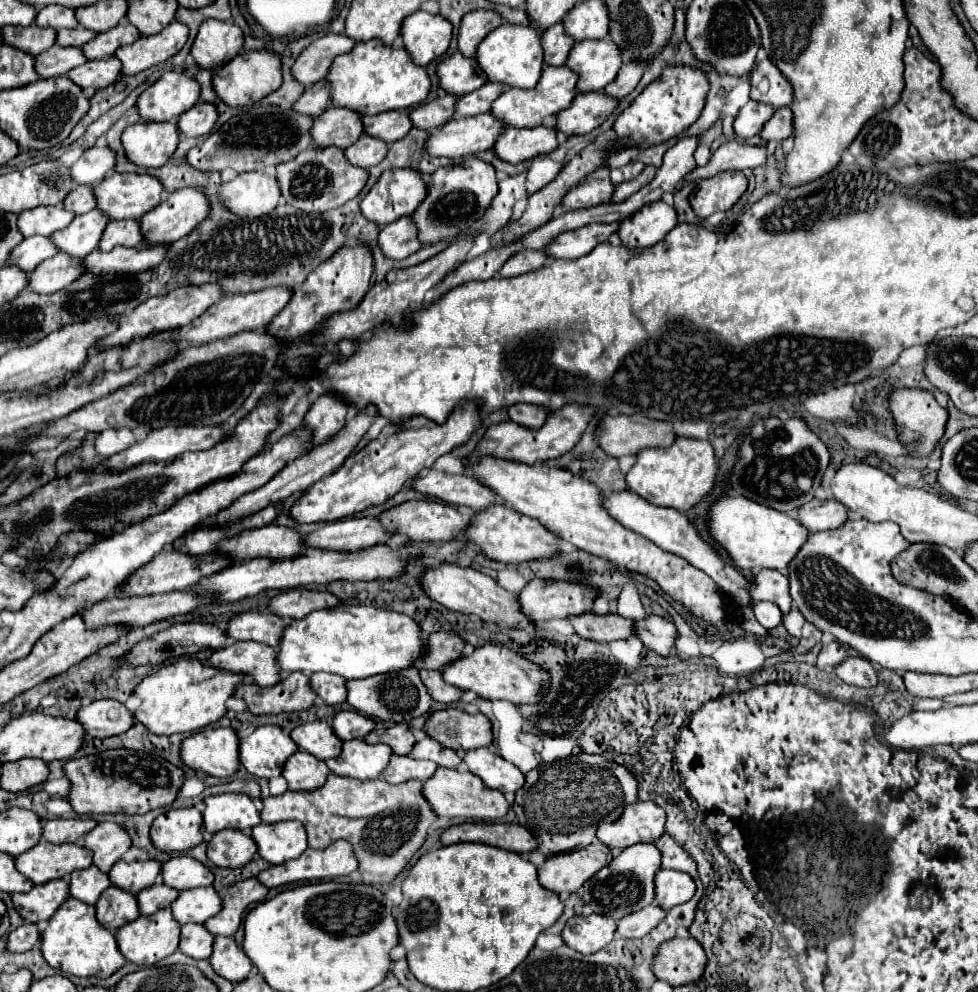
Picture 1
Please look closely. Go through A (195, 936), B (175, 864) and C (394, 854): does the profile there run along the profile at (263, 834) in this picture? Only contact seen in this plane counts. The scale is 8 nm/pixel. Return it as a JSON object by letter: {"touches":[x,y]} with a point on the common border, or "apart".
{"A":"apart","B":"apart","C":{"touches":[291,820]}}

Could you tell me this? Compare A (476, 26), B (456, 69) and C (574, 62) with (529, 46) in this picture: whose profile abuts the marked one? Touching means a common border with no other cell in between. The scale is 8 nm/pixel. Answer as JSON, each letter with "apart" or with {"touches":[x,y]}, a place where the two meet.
{"A":{"touches":[485,37]},"B":{"touches":[480,69]},"C":"apart"}

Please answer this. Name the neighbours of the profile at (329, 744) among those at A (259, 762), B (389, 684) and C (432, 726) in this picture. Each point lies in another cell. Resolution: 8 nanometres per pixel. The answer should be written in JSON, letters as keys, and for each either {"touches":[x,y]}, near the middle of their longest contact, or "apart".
{"A":{"touches":[294,739]},"B":"apart","C":"apart"}

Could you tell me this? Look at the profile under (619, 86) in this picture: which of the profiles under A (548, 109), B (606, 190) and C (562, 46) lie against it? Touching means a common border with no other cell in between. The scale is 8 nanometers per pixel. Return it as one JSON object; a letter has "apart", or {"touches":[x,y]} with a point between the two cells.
{"A":"apart","B":"apart","C":"apart"}

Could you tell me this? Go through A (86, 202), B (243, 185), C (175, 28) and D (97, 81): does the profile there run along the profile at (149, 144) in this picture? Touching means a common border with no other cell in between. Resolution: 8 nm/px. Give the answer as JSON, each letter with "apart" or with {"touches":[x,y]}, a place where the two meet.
{"A":"apart","B":"apart","C":"apart","D":"apart"}

